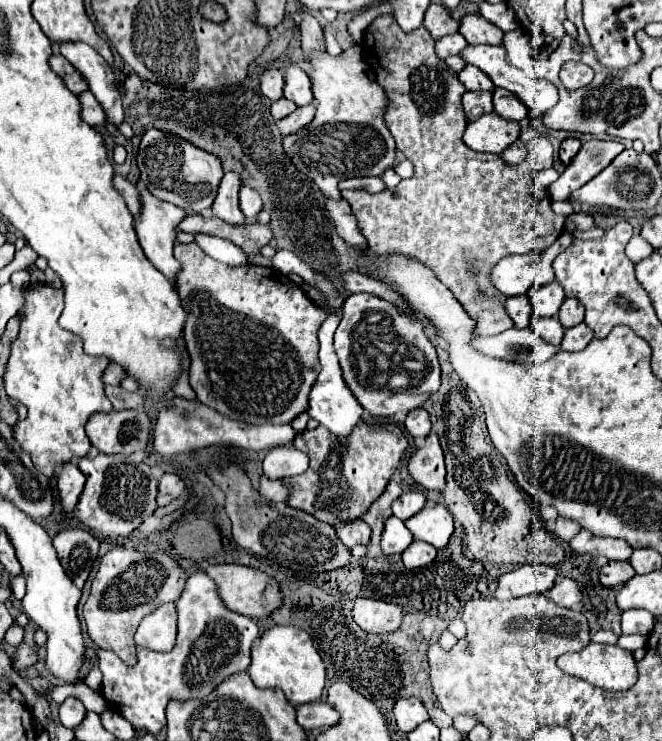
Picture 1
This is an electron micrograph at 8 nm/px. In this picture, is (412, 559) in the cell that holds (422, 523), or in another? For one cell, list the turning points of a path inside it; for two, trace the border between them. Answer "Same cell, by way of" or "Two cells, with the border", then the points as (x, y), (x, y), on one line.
Two cells, with the border (414, 539), (422, 540), (423, 542), (429, 543), (431, 544), (431, 546), (434, 546), (438, 551)

